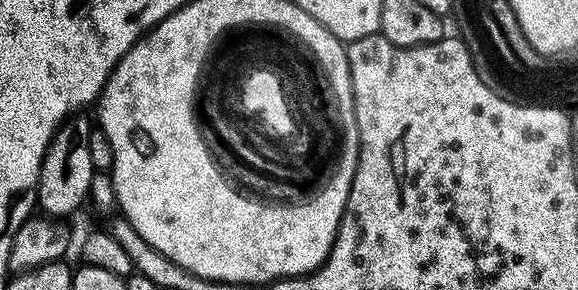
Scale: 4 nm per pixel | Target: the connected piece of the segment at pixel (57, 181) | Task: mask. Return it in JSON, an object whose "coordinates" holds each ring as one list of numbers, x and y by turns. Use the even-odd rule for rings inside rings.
{"coordinates":[[80,112,74,116,68,117,67,121,59,127,59,131,53,136,49,148,43,157,43,163,39,169,39,188,37,191,37,206,46,217,56,220,70,219,70,214,75,214,88,201,90,184,96,172,92,157,89,156,89,136,93,129,93,122,87,119,86,113]]}

